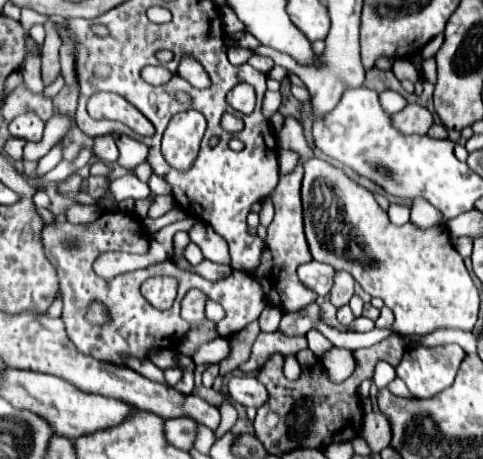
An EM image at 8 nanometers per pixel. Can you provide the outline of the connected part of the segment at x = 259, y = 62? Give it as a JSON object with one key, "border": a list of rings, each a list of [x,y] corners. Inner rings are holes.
{"border":[[[254,54],[250,60],[248,60],[248,64],[250,66],[254,66],[256,70],[260,70],[260,72],[268,72],[272,66],[274,66],[274,62],[272,62],[272,58],[266,58],[266,56],[258,56],[258,54]]]}

